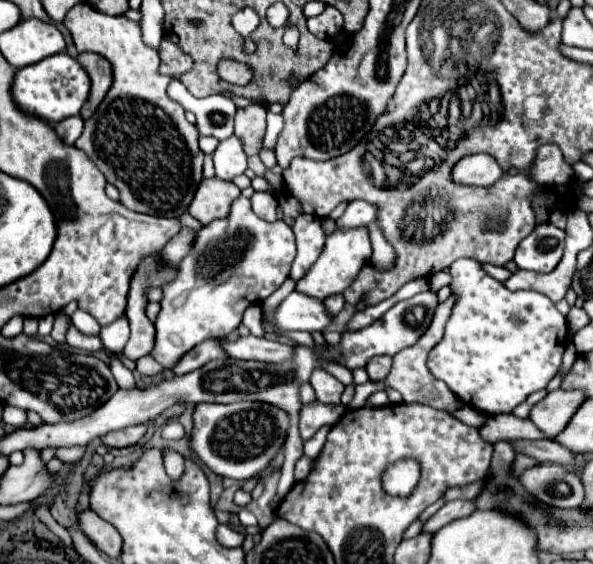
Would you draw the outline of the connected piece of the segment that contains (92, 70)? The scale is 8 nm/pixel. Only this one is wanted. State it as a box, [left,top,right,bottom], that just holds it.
[76,52,112,120]

